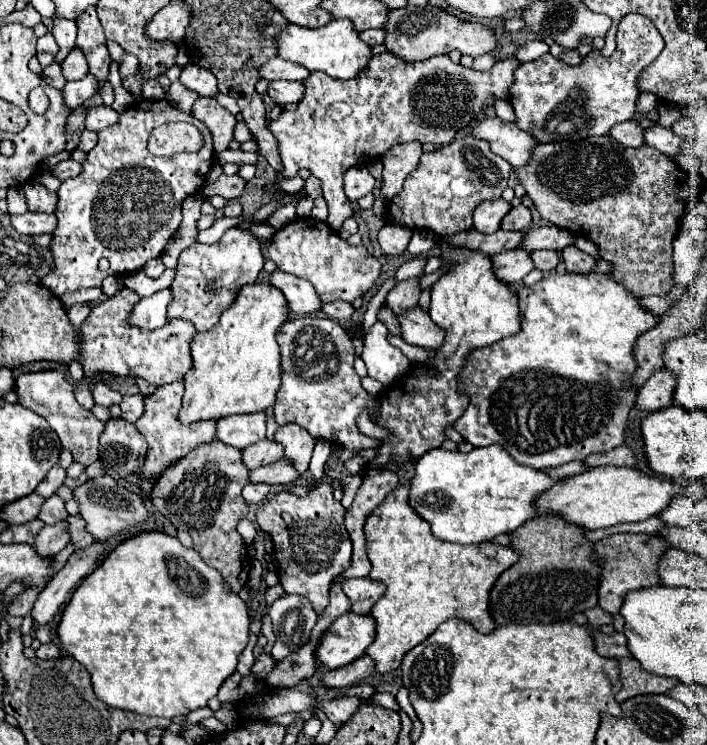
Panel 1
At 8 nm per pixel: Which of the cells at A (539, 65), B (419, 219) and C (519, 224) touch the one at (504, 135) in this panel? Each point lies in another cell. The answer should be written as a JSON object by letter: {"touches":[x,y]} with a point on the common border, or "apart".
{"A":{"touches":[526,132]},"B":{"touches":[492,151]},"C":"apart"}

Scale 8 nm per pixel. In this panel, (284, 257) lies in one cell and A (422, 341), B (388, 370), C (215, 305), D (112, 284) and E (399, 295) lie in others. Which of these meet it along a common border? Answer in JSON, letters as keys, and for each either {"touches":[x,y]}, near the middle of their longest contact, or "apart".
{"A":"apart","B":"apart","C":{"touches":[260,248]},"D":"apart","E":"apart"}

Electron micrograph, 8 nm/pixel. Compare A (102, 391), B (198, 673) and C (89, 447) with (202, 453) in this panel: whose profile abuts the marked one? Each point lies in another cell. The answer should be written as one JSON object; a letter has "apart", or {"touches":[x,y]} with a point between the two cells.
{"A":"apart","B":{"touches":[214,569]},"C":"apart"}

